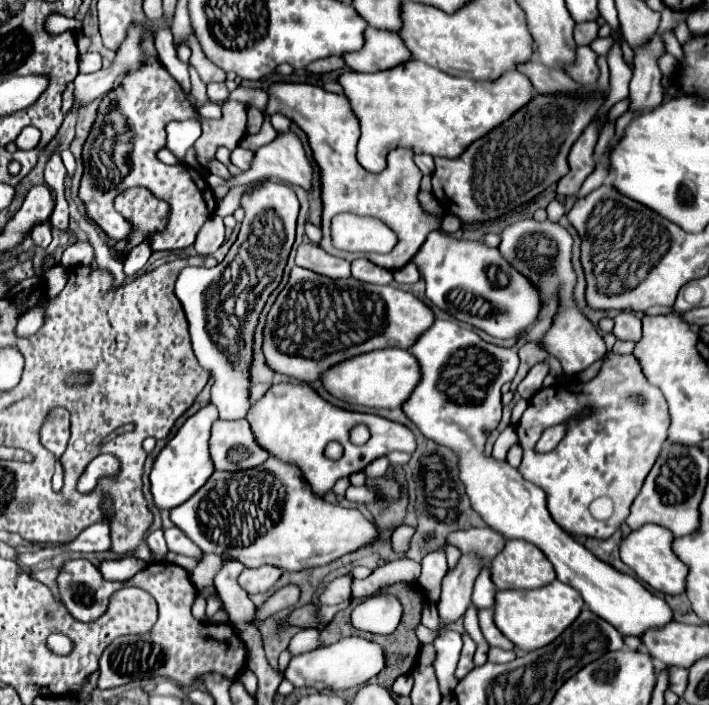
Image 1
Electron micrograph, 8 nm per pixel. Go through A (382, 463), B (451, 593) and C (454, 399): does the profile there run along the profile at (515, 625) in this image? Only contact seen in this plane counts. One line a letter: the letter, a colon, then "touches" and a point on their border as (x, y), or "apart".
A: apart
B: apart
C: touches (574, 588)

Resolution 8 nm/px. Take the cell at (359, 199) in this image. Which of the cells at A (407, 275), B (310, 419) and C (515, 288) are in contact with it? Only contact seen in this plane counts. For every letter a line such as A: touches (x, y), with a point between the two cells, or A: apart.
A: touches (402, 265)
B: apart
C: touches (424, 241)

